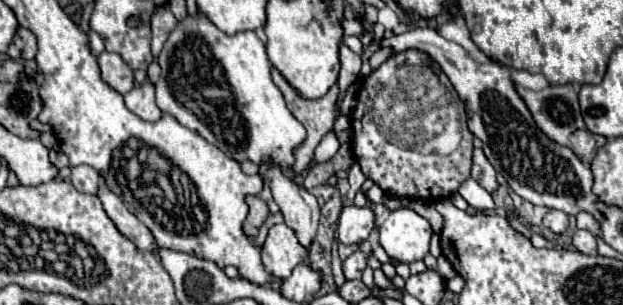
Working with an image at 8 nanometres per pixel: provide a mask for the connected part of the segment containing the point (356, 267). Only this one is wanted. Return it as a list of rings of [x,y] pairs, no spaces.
[[[365,240],[363,244],[359,244],[359,248],[343,262],[343,272],[347,280],[359,280],[365,266],[367,266],[367,258],[373,254],[373,244],[371,240]]]

